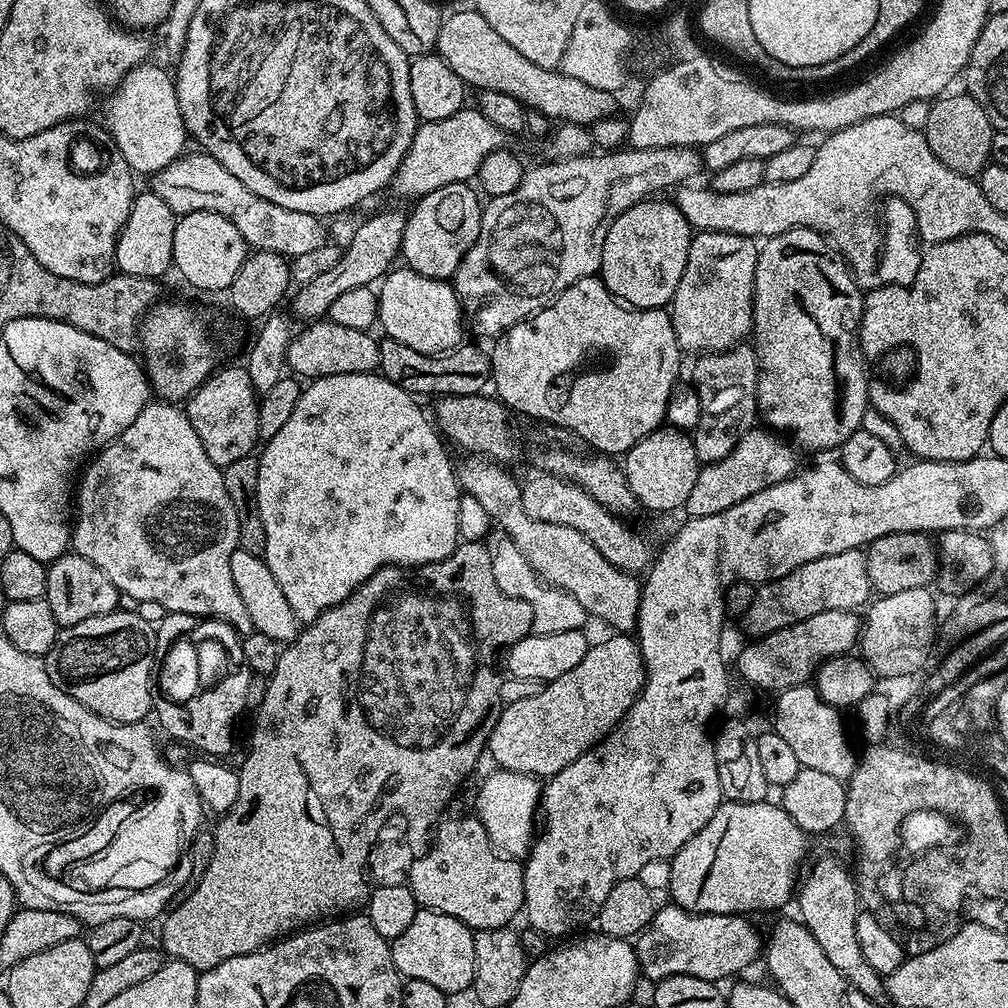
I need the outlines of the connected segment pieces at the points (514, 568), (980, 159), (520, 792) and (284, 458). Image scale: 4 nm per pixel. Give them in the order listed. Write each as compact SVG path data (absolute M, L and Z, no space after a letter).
M513 546L495 547L492 561L494 562L494 580L498 582L498 590L510 598L518 598L526 602L532 611L532 632L538 634L558 634L558 630L581 630L590 615L581 602L573 594L560 588L544 583L531 568L529 562L522 556L520 550Z
M964 92L947 96L932 104L927 126L922 131L931 152L940 162L956 173L973 177L982 172L989 161L994 129L989 116L972 96Z
M495 770L484 780L484 785L480 788L480 793L476 796L475 815L482 821L488 831L488 836L492 843L496 845L501 853L507 854L513 858L527 857L534 843L534 828L532 832L532 823L537 823L538 809L540 807L540 793L542 784L537 777L527 776L521 772L506 772Z
M363 372L362 374L330 374L317 376L312 384L301 391L298 406L294 406L294 414L264 445L264 453L259 453L258 459L258 494L256 509L262 518L262 530L266 530L266 550L263 560L278 581L282 594L286 594L286 602L290 602L290 610L294 610L297 621L301 625L313 624L326 610L338 606L362 582L369 580L380 568L389 566L419 566L433 564L445 560L461 543L458 530L458 506L462 489L458 479L457 469L452 468L452 460L444 449L445 441L426 413L420 409L420 404L413 393L402 390L394 382L390 382L383 374Z

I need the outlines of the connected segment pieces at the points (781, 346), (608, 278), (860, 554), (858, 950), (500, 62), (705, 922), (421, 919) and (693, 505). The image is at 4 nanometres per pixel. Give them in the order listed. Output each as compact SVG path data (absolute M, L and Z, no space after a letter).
M795 228L786 234L767 237L759 245L759 249L758 266L754 274L754 298L752 299L752 332L754 333L754 340L756 336L754 351L760 365L760 381L756 391L759 415L769 429L775 430L780 434L792 432L793 437L791 436L791 439L797 445L805 444L808 448L839 449L840 445L846 442L846 438L850 438L850 434L861 431L864 416L870 410L868 398L870 381L868 381L867 368L869 365L866 363L866 357L860 348L860 337L858 335L860 319L864 313L865 293L857 286L856 278L850 271L844 257L837 254L834 251L833 245L825 237L821 236L819 232L809 228Z
M662 198L639 200L630 210L618 214L606 230L606 242L602 242L602 262L598 273L600 281L607 286L608 291L617 301L631 306L633 309L664 308L671 305L674 290L678 290L678 282L682 282L682 274L686 270L686 258L690 250L690 242L694 229L687 218L676 209L675 203Z
M859 548L846 550L842 554L830 554L826 558L806 562L806 566L798 566L798 570L782 578L759 585L754 606L750 606L750 610L742 617L742 624L748 627L749 637L757 638L782 630L783 627L794 626L822 611L863 609L873 592L867 555Z
M820 860L812 868L808 877L798 884L798 900L800 896L800 916L805 929L818 942L818 946L834 966L836 972L843 974L845 980L852 983L862 996L875 998L886 988L881 973L866 962L866 954L862 954L862 946L858 946L858 918L862 911L861 899L858 895L857 881L853 873L848 873L836 860Z
M475 10L456 12L453 16L443 17L435 51L444 59L446 66L450 66L450 70L454 70L454 74L458 74L458 78L464 80L469 89L489 88L498 90L502 94L510 94L510 98L520 101L525 109L540 111L552 122L590 126L595 120L611 116L617 111L617 97L613 93L594 90L594 86L586 86L586 82L578 82L578 78L570 78L562 70L542 68L522 58L522 54L518 54L518 50L514 50L514 46L510 46L510 42L506 42L506 38L502 38L502 34L498 34L498 30L494 30L494 26L490 26L490 22L486 22L486 18L482 18L482 14Z
M668 902L657 907L647 928L635 937L636 962L639 971L649 982L665 980L674 974L724 982L727 976L751 966L762 956L760 932L744 914L706 914L688 912Z
M420 908L414 914L414 922L410 922L410 926L406 926L406 930L402 930L402 934L398 934L398 938L391 941L390 947L394 966L400 971L401 977L430 982L433 986L438 986L438 990L455 994L455 992L464 991L467 993L474 982L476 973L475 941L473 929L467 928L458 918L454 918L450 914L436 912L433 908Z
M753 426L749 432L742 434L738 446L734 446L734 450L726 454L726 458L701 467L683 511L688 512L689 517L722 514L722 510L730 510L730 506L746 502L746 498L758 494L758 490L790 479L798 472L795 450L797 451L783 435L764 426Z

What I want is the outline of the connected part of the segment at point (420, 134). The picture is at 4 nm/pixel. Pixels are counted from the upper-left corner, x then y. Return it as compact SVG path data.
M465 106L450 114L450 118L425 120L417 127L406 158L392 179L391 191L400 196L419 198L442 186L471 181L471 176L473 179L479 173L482 162L486 162L490 153L505 147L504 140L506 133L487 120L476 106Z

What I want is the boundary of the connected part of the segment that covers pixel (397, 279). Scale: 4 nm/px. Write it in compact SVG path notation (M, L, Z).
M407 266L393 267L388 275L383 277L378 288L378 324L379 327L384 327L383 335L387 339L402 342L402 346L410 346L410 350L418 350L428 356L453 351L463 341L460 339L463 338L464 332L466 333L466 321L460 299L456 297L455 287L448 280L420 276Z

